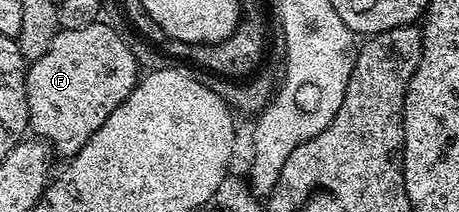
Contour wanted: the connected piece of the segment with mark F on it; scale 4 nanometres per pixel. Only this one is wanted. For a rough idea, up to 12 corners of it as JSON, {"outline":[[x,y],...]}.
{"outline":[[60,29],[27,70],[29,129],[63,159],[141,68],[120,30]]}

